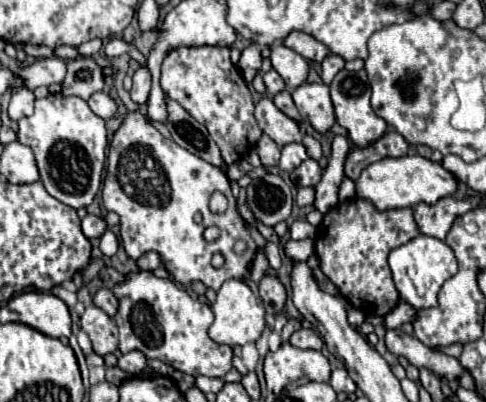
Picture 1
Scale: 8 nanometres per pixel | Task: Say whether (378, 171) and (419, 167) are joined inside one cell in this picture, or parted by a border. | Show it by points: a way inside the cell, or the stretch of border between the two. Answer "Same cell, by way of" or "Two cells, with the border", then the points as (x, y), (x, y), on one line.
Same cell, by way of (398, 166)

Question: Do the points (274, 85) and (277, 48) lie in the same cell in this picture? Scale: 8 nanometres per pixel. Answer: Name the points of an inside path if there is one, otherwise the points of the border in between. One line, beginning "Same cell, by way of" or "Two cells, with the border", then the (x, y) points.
Two cells, with the border (272, 67), (281, 75), (281, 78), (283, 78), (283, 80), (285, 81), (286, 89)

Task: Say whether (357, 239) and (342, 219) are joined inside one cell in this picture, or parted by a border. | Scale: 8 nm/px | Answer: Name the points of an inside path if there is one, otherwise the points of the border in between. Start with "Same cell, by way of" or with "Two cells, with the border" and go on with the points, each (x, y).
Same cell, by way of (347, 232)

